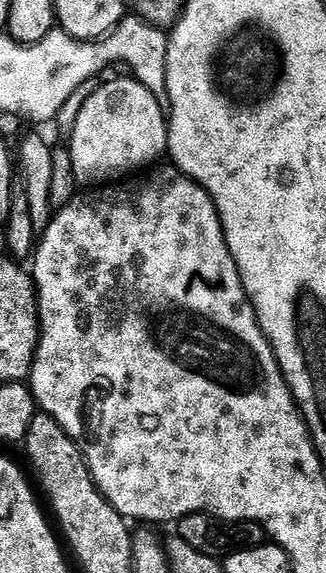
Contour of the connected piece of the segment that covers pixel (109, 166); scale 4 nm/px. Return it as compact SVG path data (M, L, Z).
M135 77L116 78L105 86L100 86L80 106L76 114L76 123L72 126L72 144L70 143L70 168L88 184L108 184L123 179L131 170L143 171L147 162L165 157L168 148L168 118L165 107Z

